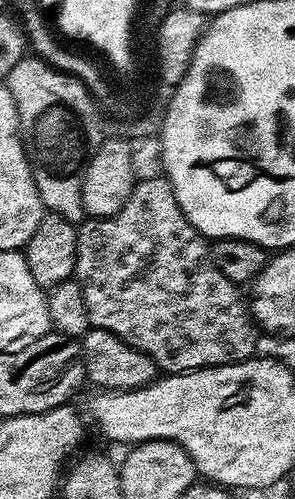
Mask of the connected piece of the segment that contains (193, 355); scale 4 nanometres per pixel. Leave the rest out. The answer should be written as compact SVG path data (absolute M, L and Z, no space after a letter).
M165 176L158 177L147 178L144 182L143 179L136 181L129 200L125 200L121 210L113 217L87 218L78 223L77 260L75 261L73 277L79 283L81 296L85 296L85 308L91 325L97 330L113 332L113 336L125 340L125 344L145 352L145 356L152 358L156 367L167 374L184 374L190 370L204 370L210 366L224 366L234 362L244 362L256 353L255 330L257 331L257 323L249 313L248 303L245 301L244 295L243 298L239 295L242 294L240 287L234 286L229 280L225 280L225 276L221 276L217 264L213 264L208 239L199 233L196 226L191 225L190 220L185 216L185 212L181 212L181 208L177 204L177 196L173 192L169 179Z

